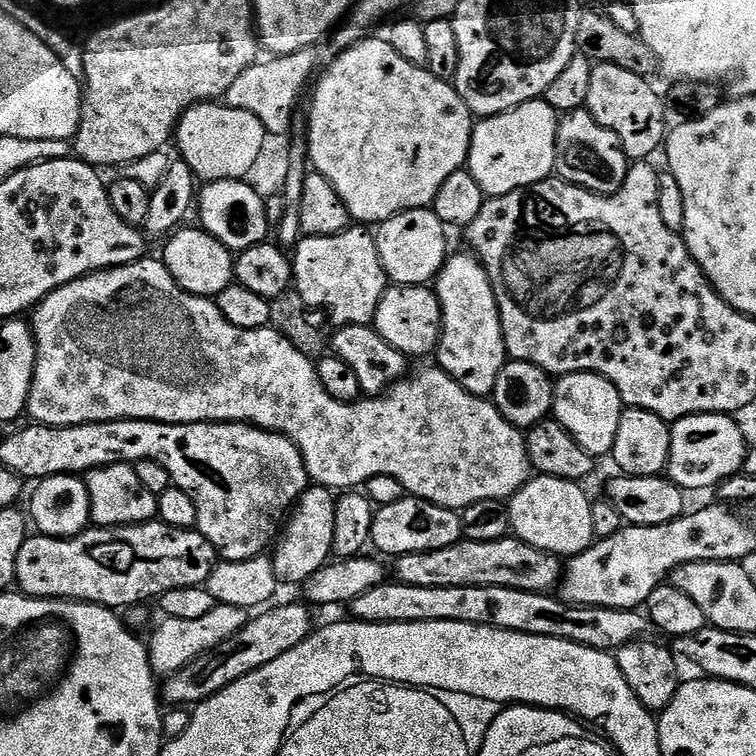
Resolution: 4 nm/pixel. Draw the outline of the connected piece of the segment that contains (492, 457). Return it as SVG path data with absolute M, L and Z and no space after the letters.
M141 258L133 264L123 264L117 268L106 268L103 272L92 272L80 280L70 282L58 290L54 290L45 300L36 305L30 316L32 337L36 339L36 369L28 395L27 415L35 423L44 424L47 428L69 428L79 424L101 424L111 420L153 420L163 424L253 424L255 428L264 428L268 432L277 432L290 438L298 446L308 471L309 481L313 485L333 490L356 490L367 485L370 478L389 476L402 482L405 493L416 496L426 502L434 502L443 508L463 510L474 502L487 500L507 501L514 493L528 483L533 471L528 461L528 442L525 433L515 428L498 411L491 399L470 394L458 383L449 372L439 366L420 368L416 373L405 375L382 396L361 398L347 404L338 402L338 398L330 398L326 394L326 386L316 373L313 357L307 356L294 347L288 338L281 336L271 326L258 330L242 330L230 322L218 310L218 306L207 296L195 296L184 292L174 282L163 259L148 260Z

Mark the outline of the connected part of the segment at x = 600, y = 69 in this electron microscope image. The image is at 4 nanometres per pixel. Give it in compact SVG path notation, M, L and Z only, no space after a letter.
M596 64L590 74L590 98L586 111L594 117L599 124L606 126L606 130L614 130L622 142L622 150L628 156L629 161L644 162L656 151L661 151L669 131L668 116L664 113L664 100L648 85L649 81L643 76L634 74L630 70L622 70L622 66L613 64Z

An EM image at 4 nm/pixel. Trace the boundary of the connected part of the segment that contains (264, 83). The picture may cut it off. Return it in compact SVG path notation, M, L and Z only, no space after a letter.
M313 46L298 50L289 56L272 56L264 58L268 60L261 59L246 70L242 70L242 74L238 74L234 86L230 86L230 90L226 90L226 94L222 98L223 103L237 113L245 112L246 115L253 116L256 119L253 121L268 131L270 135L289 135L293 131L293 129L291 130L292 115L296 112L296 103L299 102L300 95L303 94L304 87L306 87L306 92L325 63L322 49L323 47Z

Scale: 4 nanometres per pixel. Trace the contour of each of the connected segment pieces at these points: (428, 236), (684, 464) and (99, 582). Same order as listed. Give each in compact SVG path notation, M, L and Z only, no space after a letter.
M431 207L415 208L400 212L384 221L375 229L378 258L393 285L415 284L428 286L444 269L444 262L450 255L446 226Z
M701 412L698 416L684 416L675 421L671 425L667 479L692 494L703 488L715 489L726 478L741 475L750 444L744 441L743 430L732 420L735 419L728 414Z
M155 519L125 528L89 526L68 540L29 535L18 550L14 584L25 596L85 600L103 608L128 610L179 587L207 585L217 563L216 547L199 530L172 528Z

